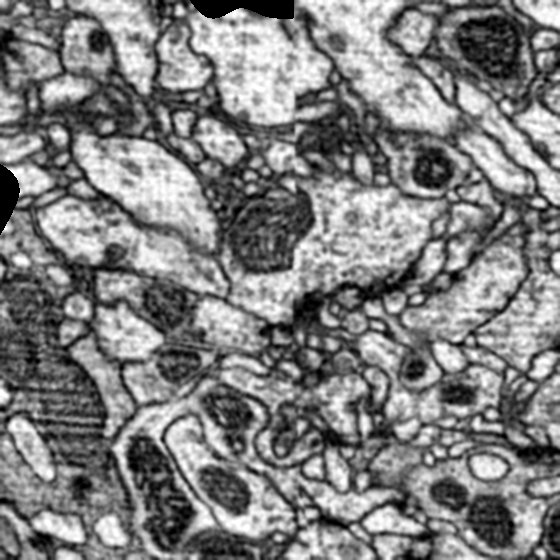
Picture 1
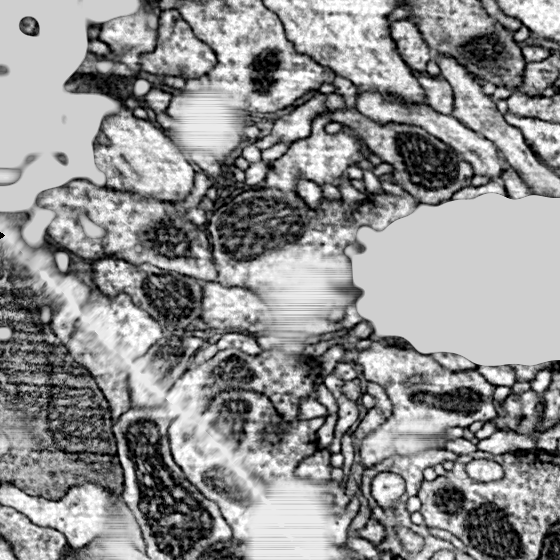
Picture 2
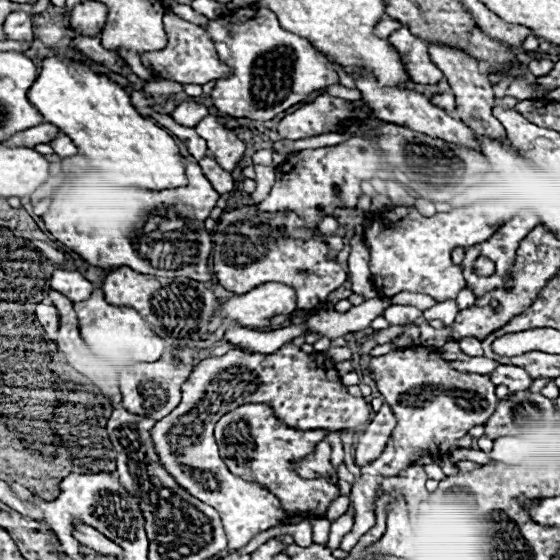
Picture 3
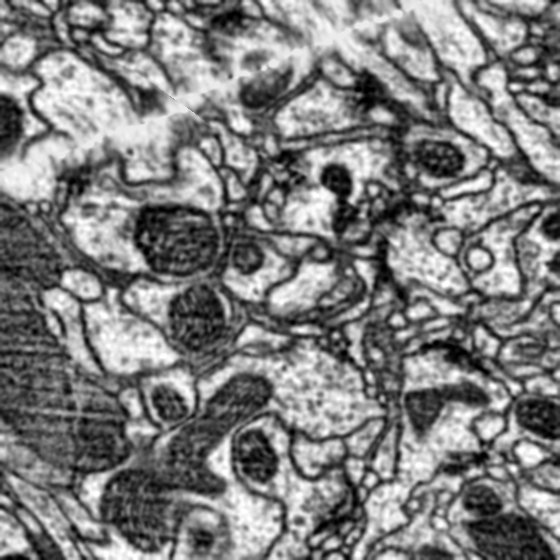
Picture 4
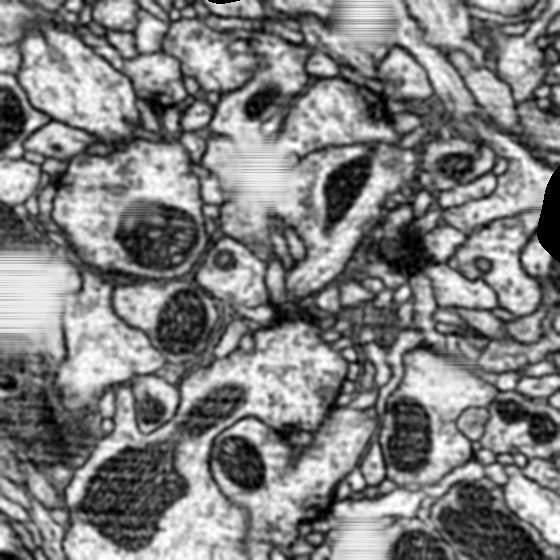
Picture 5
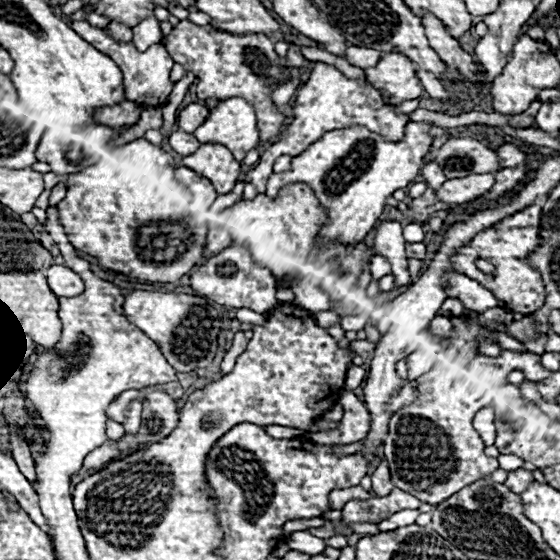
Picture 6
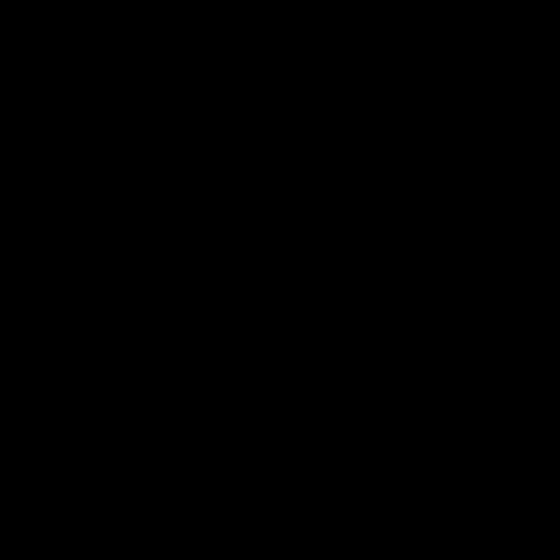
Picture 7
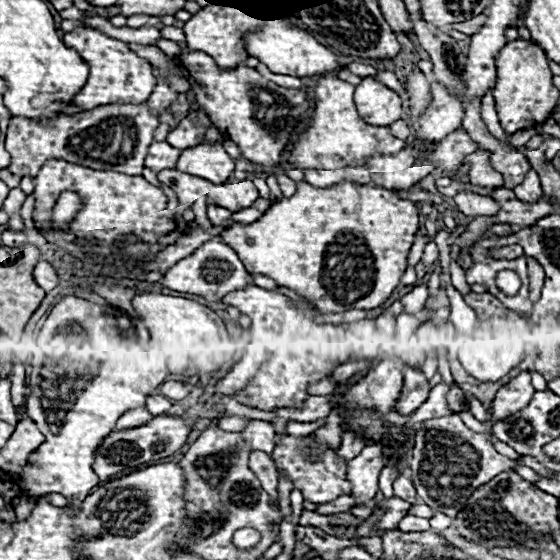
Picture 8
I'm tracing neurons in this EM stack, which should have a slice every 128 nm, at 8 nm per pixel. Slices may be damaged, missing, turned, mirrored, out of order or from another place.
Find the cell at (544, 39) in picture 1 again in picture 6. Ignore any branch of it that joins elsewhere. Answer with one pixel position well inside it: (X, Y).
(552, 118)

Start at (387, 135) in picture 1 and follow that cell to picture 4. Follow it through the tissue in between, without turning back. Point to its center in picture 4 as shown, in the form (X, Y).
(442, 154)

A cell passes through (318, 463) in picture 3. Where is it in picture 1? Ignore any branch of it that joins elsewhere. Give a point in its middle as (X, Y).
(315, 468)

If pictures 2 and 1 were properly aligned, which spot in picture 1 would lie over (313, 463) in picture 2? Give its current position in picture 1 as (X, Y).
(317, 457)

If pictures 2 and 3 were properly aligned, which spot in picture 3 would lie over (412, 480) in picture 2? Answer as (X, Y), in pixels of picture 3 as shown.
(417, 485)

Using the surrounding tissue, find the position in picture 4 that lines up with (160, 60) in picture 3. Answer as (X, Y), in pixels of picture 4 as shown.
(145, 58)

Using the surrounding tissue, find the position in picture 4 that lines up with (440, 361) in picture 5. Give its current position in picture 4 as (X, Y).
(455, 364)

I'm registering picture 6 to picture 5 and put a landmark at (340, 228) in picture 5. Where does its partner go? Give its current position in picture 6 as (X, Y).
(333, 224)

